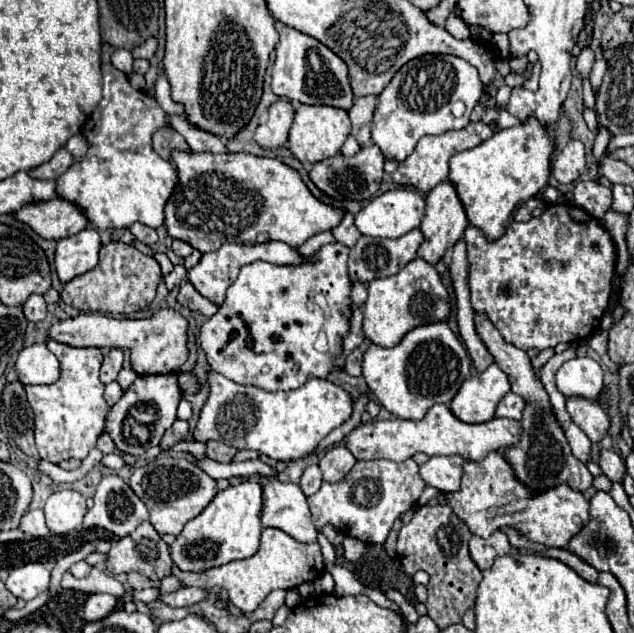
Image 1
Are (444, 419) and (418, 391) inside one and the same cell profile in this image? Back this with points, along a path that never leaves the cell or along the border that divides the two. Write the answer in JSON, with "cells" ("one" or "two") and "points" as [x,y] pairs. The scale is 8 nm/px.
{"cells":"two","points":[[389,416],[418,421],[425,417],[431,407],[438,404],[449,405]]}

